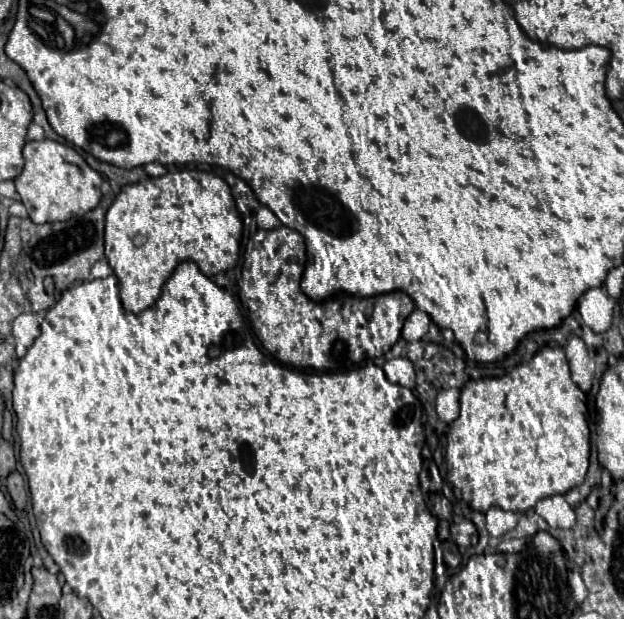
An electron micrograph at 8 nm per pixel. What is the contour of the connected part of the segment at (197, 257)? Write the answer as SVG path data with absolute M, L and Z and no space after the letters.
M167 172L161 178L145 178L143 182L123 186L107 210L105 222L105 258L119 278L123 308L133 314L151 308L159 300L161 288L171 272L185 260L197 262L205 276L215 276L219 272L231 270L239 260L241 228L241 216L227 182L209 172Z

